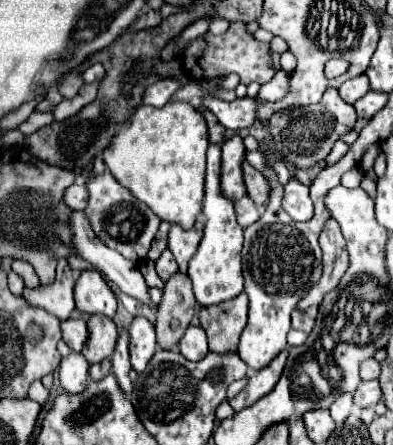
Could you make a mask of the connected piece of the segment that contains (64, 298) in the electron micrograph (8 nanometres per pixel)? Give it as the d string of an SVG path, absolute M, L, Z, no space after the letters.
M61 258L57 264L55 282L51 286L41 286L37 290L25 290L23 298L31 306L43 308L49 314L57 316L59 320L67 320L71 316L71 312L75 310L73 286L75 286L75 278L69 268L69 262L65 258Z

